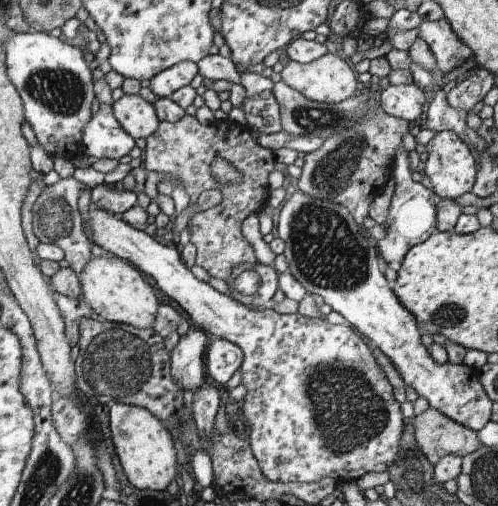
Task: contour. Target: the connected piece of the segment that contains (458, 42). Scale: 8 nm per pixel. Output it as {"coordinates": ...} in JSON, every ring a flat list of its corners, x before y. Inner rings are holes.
{"coordinates":[[445,17,438,21,423,21,418,26,418,32,418,37,426,42,437,67,443,73,447,74,460,68,464,60,474,54]]}

